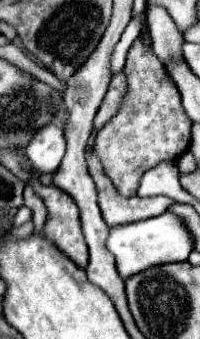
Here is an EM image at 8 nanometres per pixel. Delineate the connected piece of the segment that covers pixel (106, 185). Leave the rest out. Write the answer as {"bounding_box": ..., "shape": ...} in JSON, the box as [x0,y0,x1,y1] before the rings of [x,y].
{"bounding_box":[87,146,175,226],"shape":[[[87,146],[87,164],[89,164],[89,174],[97,184],[99,190],[99,208],[103,214],[103,220],[107,226],[119,226],[119,224],[129,224],[145,218],[159,216],[167,212],[169,206],[175,204],[173,198],[167,196],[151,196],[151,198],[139,198],[139,196],[129,196],[123,198],[113,182],[103,174],[103,166],[99,158],[95,158],[95,152],[91,146]]]}

